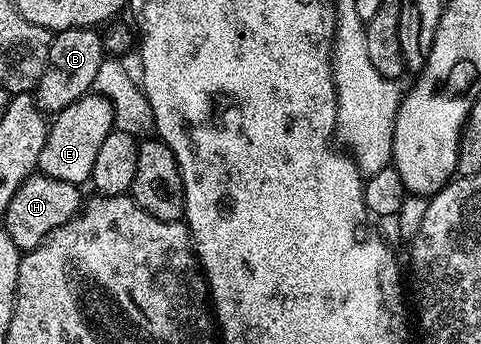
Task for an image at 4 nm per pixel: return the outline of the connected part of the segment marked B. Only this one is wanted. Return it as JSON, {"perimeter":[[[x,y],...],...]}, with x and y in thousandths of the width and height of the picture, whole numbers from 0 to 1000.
{"perimeter":[[[168,81],[129,87],[110,108],[100,183],[71,265],[75,305],[85,320],[94,326],[135,320],[146,302],[154,302],[154,291],[173,285],[177,273],[189,265],[195,221],[202,218],[206,189],[220,169],[210,102],[200,102],[200,96],[198,84]]]}

